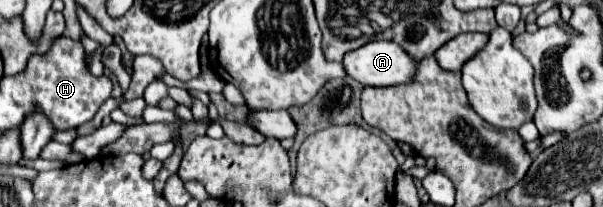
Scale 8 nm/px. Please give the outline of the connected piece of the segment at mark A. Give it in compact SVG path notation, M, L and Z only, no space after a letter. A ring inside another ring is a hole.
M370 41L368 45L346 53L344 67L350 77L362 85L390 87L414 81L416 61L394 41Z

